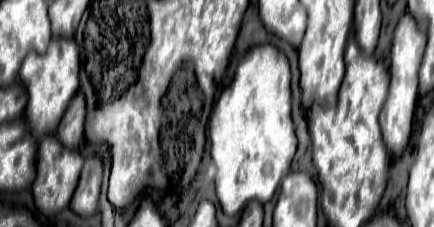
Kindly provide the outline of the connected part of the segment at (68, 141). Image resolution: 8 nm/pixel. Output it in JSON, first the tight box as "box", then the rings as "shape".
{"box":[57,90,85,148],"shape":[[[77,90],[75,98],[69,102],[57,126],[57,136],[67,148],[79,148],[79,142],[83,138],[83,122],[85,122],[85,100],[81,90]]]}

